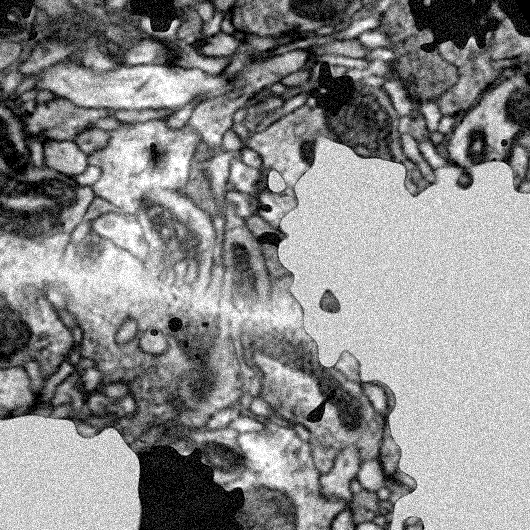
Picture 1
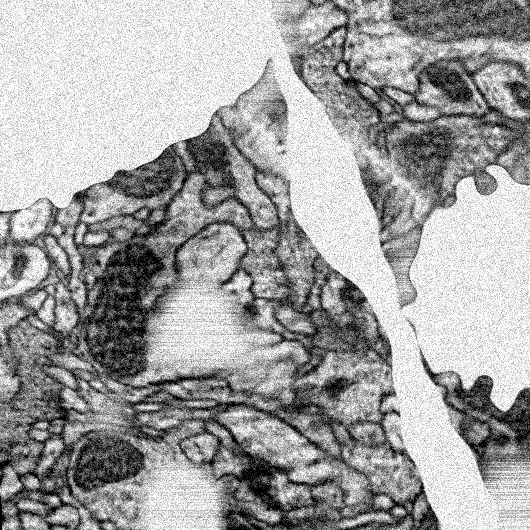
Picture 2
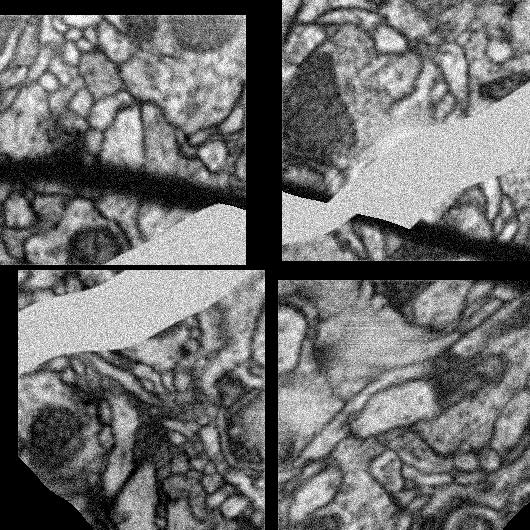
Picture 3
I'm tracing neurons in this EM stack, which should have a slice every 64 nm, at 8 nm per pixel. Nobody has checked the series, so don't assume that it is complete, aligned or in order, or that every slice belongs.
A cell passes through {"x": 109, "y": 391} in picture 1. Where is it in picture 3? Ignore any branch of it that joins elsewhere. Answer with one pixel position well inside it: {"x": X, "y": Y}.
{"x": 388, "y": 40}

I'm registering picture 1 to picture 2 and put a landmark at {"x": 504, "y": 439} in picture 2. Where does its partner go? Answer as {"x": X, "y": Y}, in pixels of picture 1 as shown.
{"x": 9, "y": 164}

